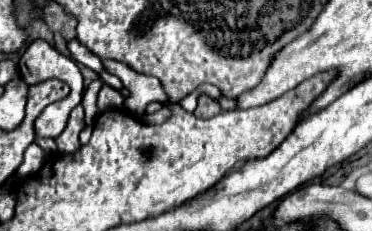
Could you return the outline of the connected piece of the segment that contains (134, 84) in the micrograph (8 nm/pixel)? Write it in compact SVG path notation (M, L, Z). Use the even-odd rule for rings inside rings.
M106 62L106 68L116 74L124 86L130 90L130 95L125 99L124 105L129 112L141 116L145 113L146 106L154 100L168 100L162 84L158 78L138 76L138 72L130 70L126 64L120 62Z

